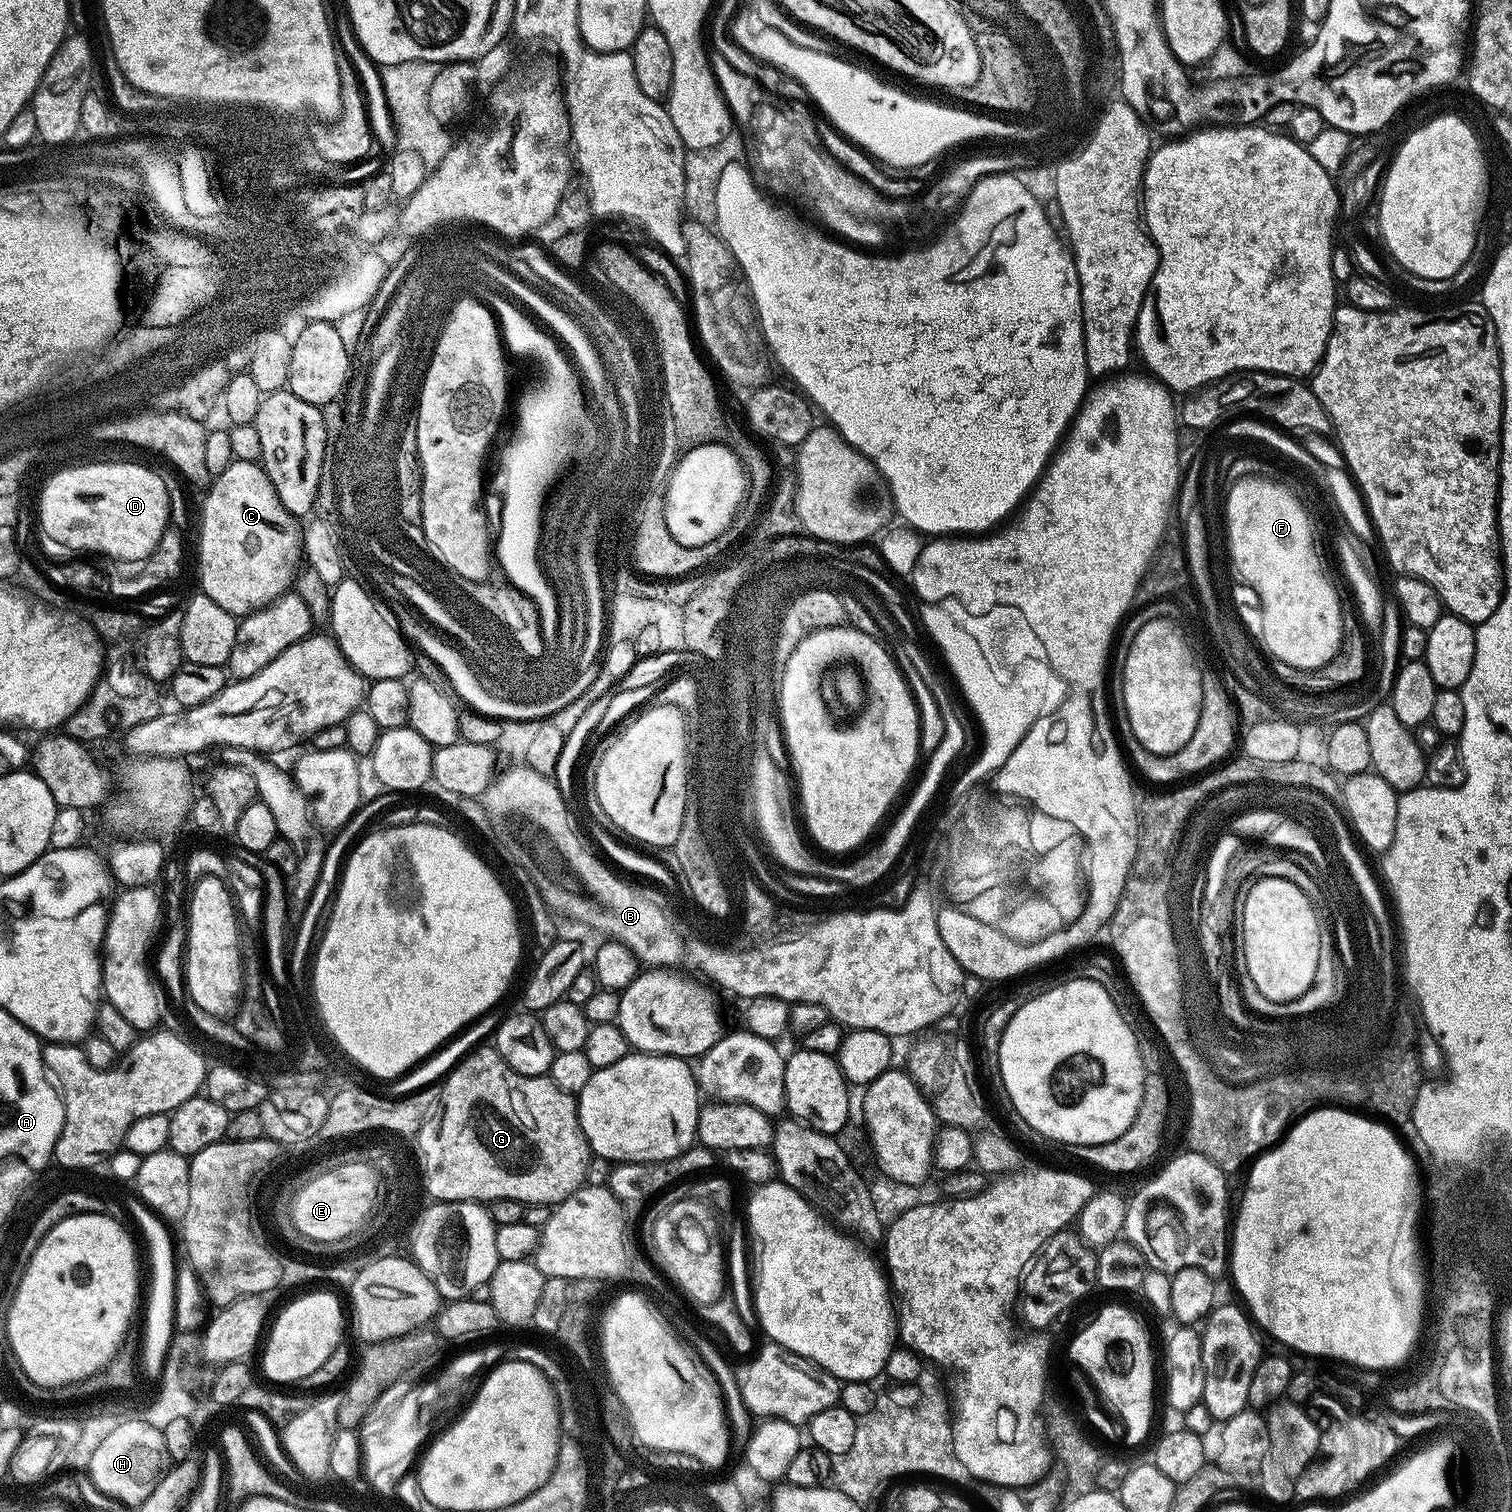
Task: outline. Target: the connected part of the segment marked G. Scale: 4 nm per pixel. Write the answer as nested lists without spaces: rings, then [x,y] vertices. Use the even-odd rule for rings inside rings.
[[[477,1046],[459,1064],[455,1065],[443,1077],[443,1080],[444,1084],[439,1085],[439,1103],[436,1104],[434,1111],[425,1117],[421,1127],[417,1129],[414,1153],[414,1160],[418,1165],[423,1191],[425,1193],[428,1191],[432,1195],[431,1199],[433,1201],[471,1200],[473,1202],[489,1202],[488,1200],[517,1200],[520,1206],[555,1206],[570,1194],[574,1194],[579,1188],[585,1187],[588,1179],[590,1149],[588,1140],[584,1137],[584,1131],[580,1125],[578,1100],[573,1093],[559,1088],[553,1082],[551,1075],[527,1076],[526,1074],[518,1074],[504,1061],[502,1054],[498,1054],[495,1046]]]

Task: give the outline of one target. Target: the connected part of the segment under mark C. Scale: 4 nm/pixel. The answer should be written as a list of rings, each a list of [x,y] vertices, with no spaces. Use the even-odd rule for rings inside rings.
[[[233,459],[220,476],[211,481],[204,500],[204,513],[200,516],[200,588],[222,610],[243,618],[272,604],[293,587],[302,568],[304,534],[302,524],[282,506],[270,478],[257,462]]]

